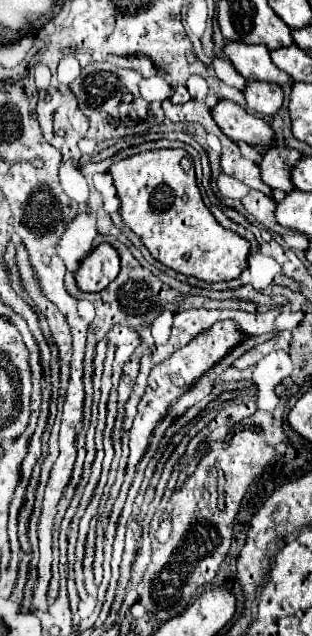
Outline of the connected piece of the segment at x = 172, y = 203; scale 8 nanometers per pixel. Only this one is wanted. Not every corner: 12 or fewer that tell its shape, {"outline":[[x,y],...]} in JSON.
{"outline":[[183,148],[109,168],[123,224],[203,282],[245,270],[249,242],[207,210]]}

